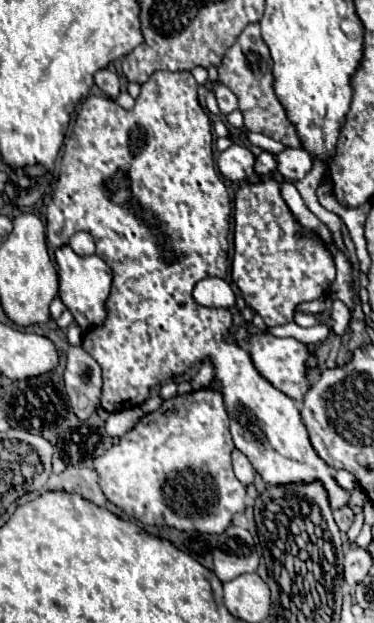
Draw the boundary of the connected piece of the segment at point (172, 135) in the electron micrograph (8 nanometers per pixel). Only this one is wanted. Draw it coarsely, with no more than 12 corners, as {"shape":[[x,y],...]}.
{"shape":[[191,71],[87,97],[47,239],[113,269],[83,349],[101,407],[211,359],[267,485],[349,491],[239,345],[231,199]]}

